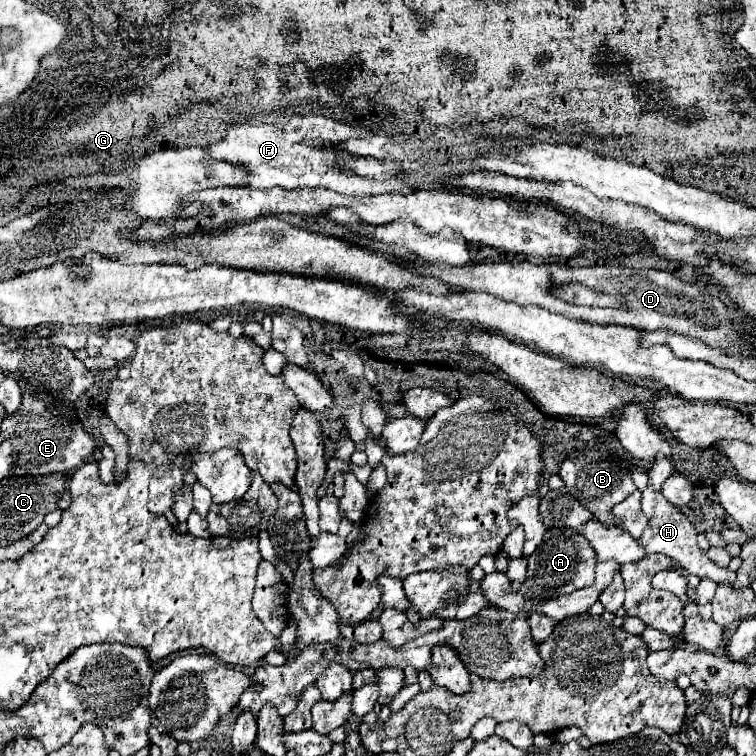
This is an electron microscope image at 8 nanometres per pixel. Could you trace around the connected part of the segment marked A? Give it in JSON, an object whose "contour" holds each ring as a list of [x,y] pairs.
{"contour":[[[552,529],[544,535],[544,541],[528,559],[528,573],[522,585],[522,593],[530,601],[556,599],[558,595],[570,595],[576,589],[590,587],[594,583],[596,557],[592,547],[574,529]]]}

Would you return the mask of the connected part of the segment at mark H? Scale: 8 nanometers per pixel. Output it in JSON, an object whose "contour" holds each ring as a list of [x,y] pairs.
{"contour":[[[662,457],[656,459],[654,467],[648,471],[650,481],[648,481],[646,491],[642,493],[642,513],[648,519],[648,525],[644,527],[642,535],[638,537],[638,545],[642,545],[642,549],[646,553],[664,553],[664,555],[676,559],[686,573],[692,573],[692,575],[698,575],[698,577],[708,577],[716,583],[730,583],[732,585],[736,575],[728,569],[720,569],[706,555],[702,555],[702,549],[696,543],[698,533],[696,533],[694,525],[688,521],[688,517],[680,509],[676,509],[670,501],[666,501],[662,497],[662,483],[670,475],[672,475],[672,463],[668,459],[662,459]]]}

